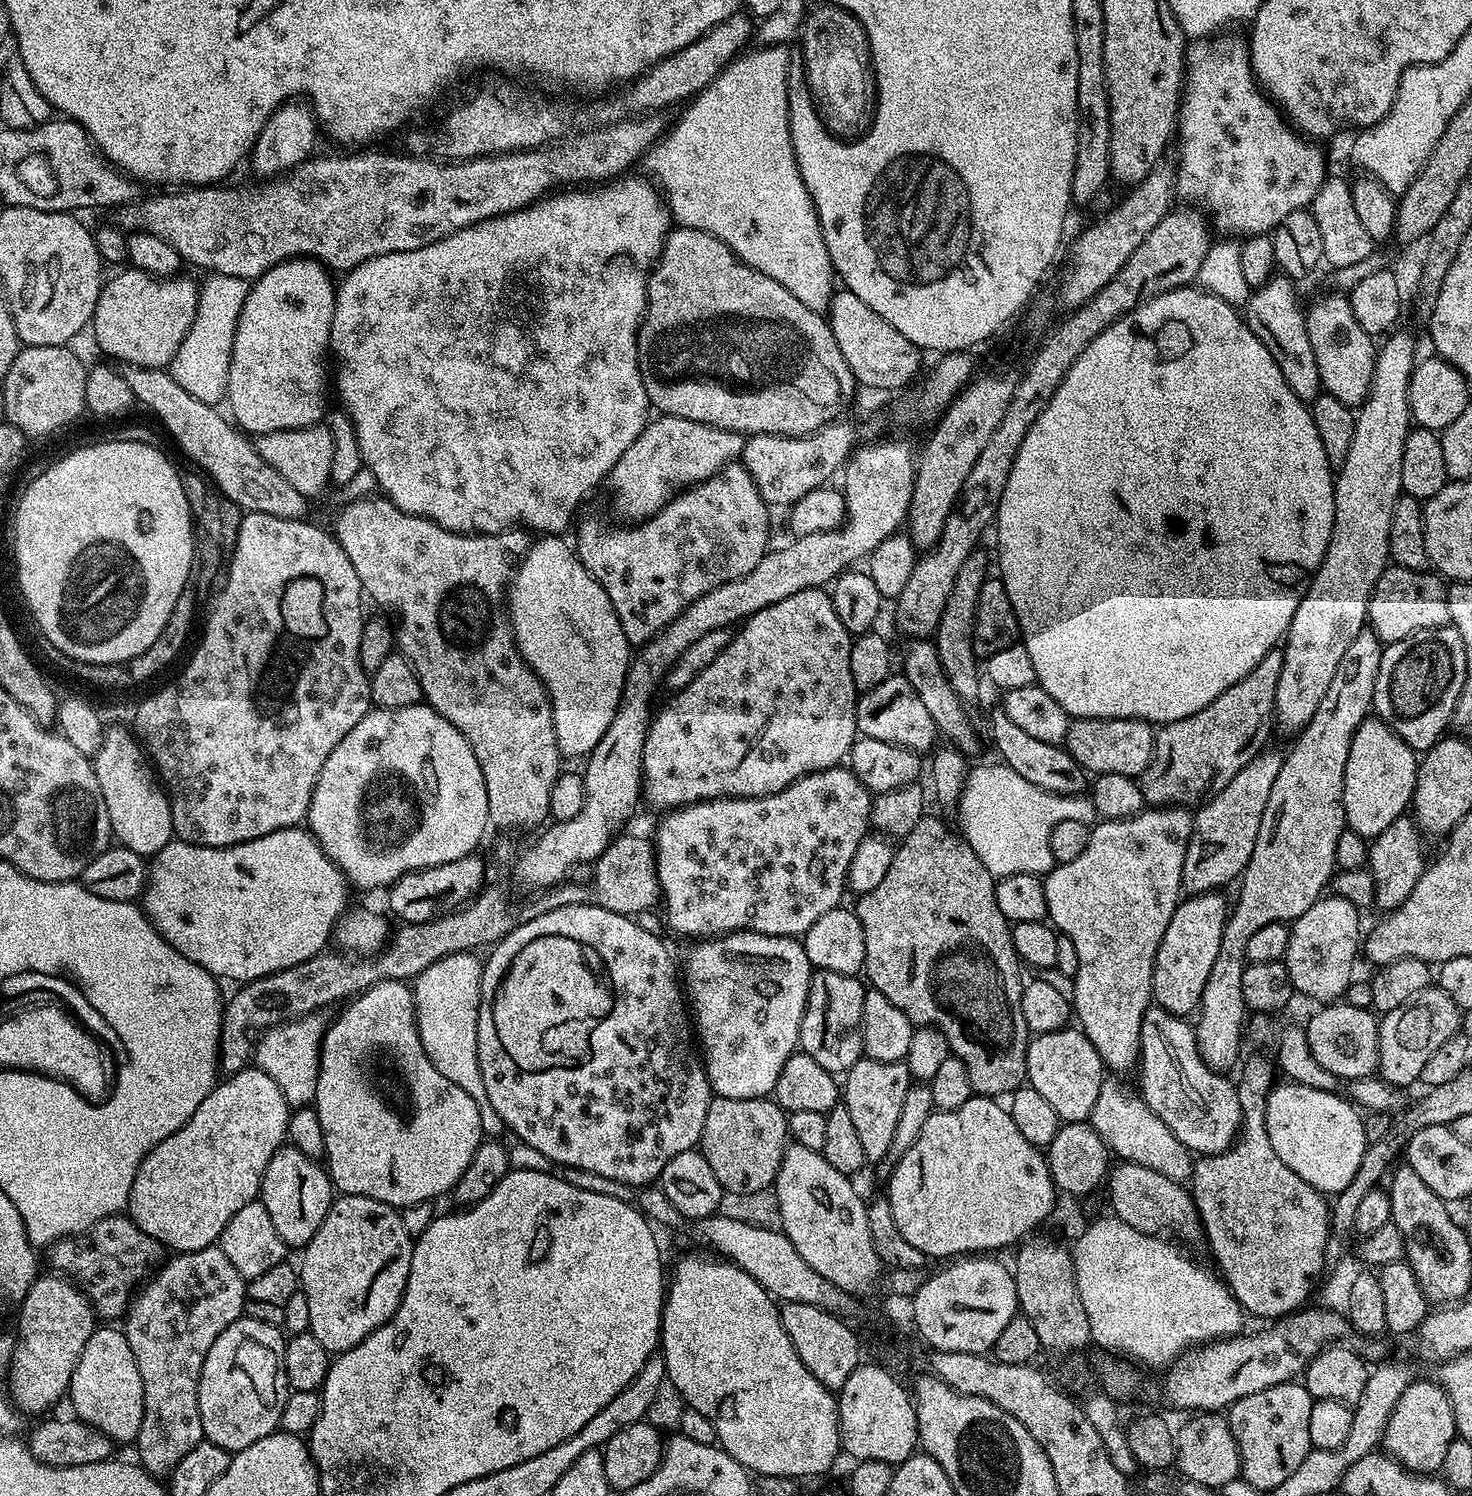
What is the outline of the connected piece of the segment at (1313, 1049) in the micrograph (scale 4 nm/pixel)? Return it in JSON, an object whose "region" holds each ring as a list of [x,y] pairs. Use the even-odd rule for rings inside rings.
{"region":[[[1328,1002],[1306,1023],[1310,1052],[1330,1074],[1347,1082],[1377,1075],[1380,1066],[1380,1022],[1375,1011],[1350,1006],[1346,1002]]]}

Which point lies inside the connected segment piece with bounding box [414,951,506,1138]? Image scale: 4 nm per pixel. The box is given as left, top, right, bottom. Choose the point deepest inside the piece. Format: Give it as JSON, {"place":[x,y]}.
{"place":[447,994]}

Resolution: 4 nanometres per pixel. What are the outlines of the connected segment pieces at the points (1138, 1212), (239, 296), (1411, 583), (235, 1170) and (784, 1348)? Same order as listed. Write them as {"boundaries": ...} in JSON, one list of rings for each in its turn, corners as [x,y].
{"boundaries":[[[[1120,1162],[1117,1165],[1106,1177],[1106,1189],[1112,1199],[1111,1215],[1147,1236],[1175,1238],[1185,1242],[1201,1235],[1200,1213],[1196,1211],[1191,1191],[1181,1181],[1172,1180],[1161,1169],[1150,1168],[1147,1164]]],[[[233,276],[207,277],[205,284],[199,285],[200,297],[194,314],[194,322],[182,338],[182,346],[174,354],[170,371],[174,382],[186,390],[186,394],[194,394],[198,402],[216,406],[228,395],[228,375],[230,374],[230,358],[234,350],[234,334],[238,326],[238,318],[242,314],[242,306],[248,297],[249,281]]],[[[1399,566],[1385,568],[1372,591],[1368,603],[1367,623],[1372,633],[1387,646],[1416,632],[1431,628],[1446,628],[1452,624],[1448,605],[1448,588],[1435,571],[1410,570]]],[[[246,1066],[221,1079],[211,1094],[202,1098],[202,1106],[174,1134],[170,1134],[138,1166],[126,1209],[127,1215],[150,1238],[173,1253],[193,1252],[213,1247],[219,1241],[226,1222],[260,1194],[260,1183],[270,1158],[285,1143],[290,1109],[282,1090],[270,1074],[261,1068]]],[[[684,1256],[677,1262],[673,1272],[671,1269],[670,1279],[666,1284],[664,1314],[660,1318],[659,1342],[668,1371],[667,1383],[673,1384],[680,1391],[681,1398],[685,1400],[683,1403],[687,1407],[698,1410],[698,1414],[706,1414],[706,1418],[710,1418],[710,1422],[714,1422],[719,1447],[731,1454],[742,1467],[748,1469],[749,1473],[756,1475],[757,1472],[760,1478],[820,1476],[835,1462],[836,1455],[841,1455],[842,1452],[840,1446],[840,1409],[837,1397],[834,1395],[833,1389],[822,1386],[822,1382],[818,1382],[818,1378],[814,1378],[814,1374],[810,1374],[810,1370],[806,1370],[802,1358],[798,1358],[798,1354],[794,1350],[794,1342],[790,1342],[790,1334],[786,1334],[786,1330],[782,1326],[777,1301],[746,1270],[727,1259],[714,1259],[716,1260],[707,1260],[704,1256]]]]}

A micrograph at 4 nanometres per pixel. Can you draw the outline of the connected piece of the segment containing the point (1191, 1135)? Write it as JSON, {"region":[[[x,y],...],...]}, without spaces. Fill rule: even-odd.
{"region":[[[1155,1006],[1146,1010],[1140,1031],[1139,1072],[1138,1092],[1145,1106],[1166,1122],[1189,1152],[1213,1156],[1232,1147],[1242,1119],[1236,1084],[1228,1081],[1223,1071],[1210,1067],[1202,1059],[1196,1029],[1185,1017]]]}

